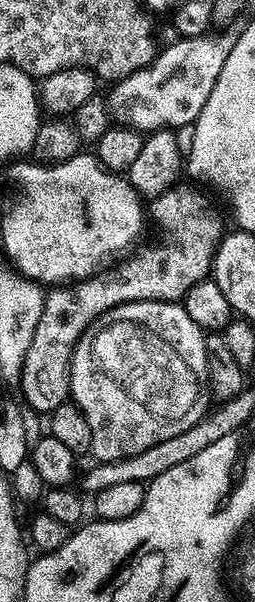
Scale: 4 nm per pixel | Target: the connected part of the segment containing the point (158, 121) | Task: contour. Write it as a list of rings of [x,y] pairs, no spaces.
[[[227,26],[223,31],[226,31],[223,33],[223,35],[207,33],[201,35],[200,37],[192,37],[191,39],[184,39],[181,37],[175,38],[175,43],[168,44],[167,47],[163,49],[163,51],[161,48],[161,50],[155,54],[153,61],[151,61],[151,63],[149,63],[149,65],[144,69],[140,69],[128,77],[117,80],[117,82],[111,86],[114,88],[111,89],[110,95],[108,94],[108,106],[113,122],[124,127],[130,127],[133,131],[141,131],[143,133],[161,131],[163,129],[179,129],[178,127],[189,128],[191,125],[193,125],[194,122],[197,121],[200,112],[202,112],[204,109],[204,101],[208,101],[208,97],[212,93],[212,85],[216,85],[216,77],[220,77],[220,69],[224,69],[224,61],[228,57],[228,53],[232,53],[232,45],[236,45],[236,41],[238,40],[239,28],[237,26]]]

